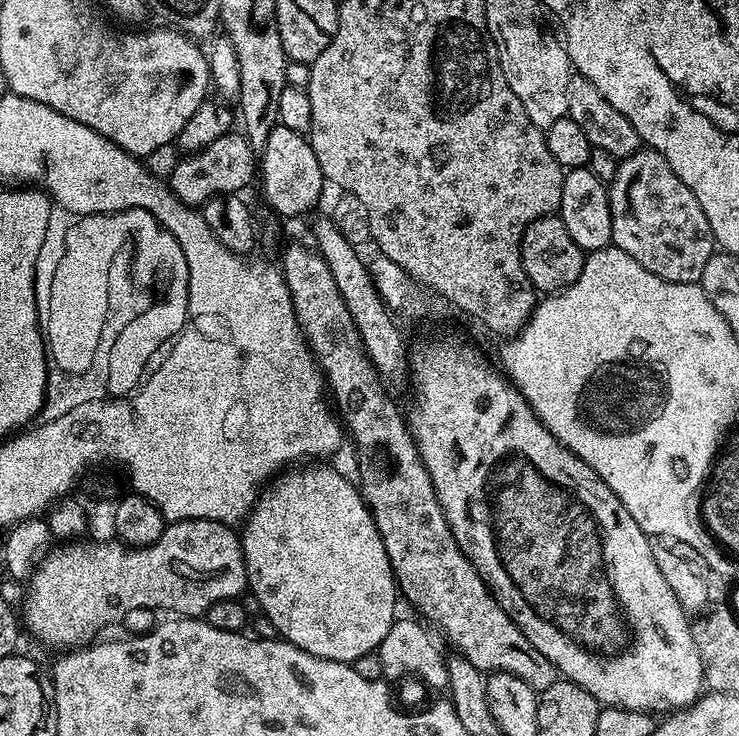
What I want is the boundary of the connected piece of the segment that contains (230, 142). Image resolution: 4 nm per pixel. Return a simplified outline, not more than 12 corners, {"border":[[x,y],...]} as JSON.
{"border":[[230,130],[185,155],[166,183],[203,206],[243,193],[258,154]]}

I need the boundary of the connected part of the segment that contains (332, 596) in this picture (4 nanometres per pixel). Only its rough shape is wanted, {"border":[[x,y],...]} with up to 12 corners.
{"border":[[271,481],[239,533],[289,644],[377,651],[398,585],[359,487]]}

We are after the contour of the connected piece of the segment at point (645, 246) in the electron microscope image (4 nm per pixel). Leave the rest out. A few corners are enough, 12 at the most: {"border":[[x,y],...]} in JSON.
{"border":[[651,150],[608,185],[612,244],[666,282],[699,284],[710,222]]}

